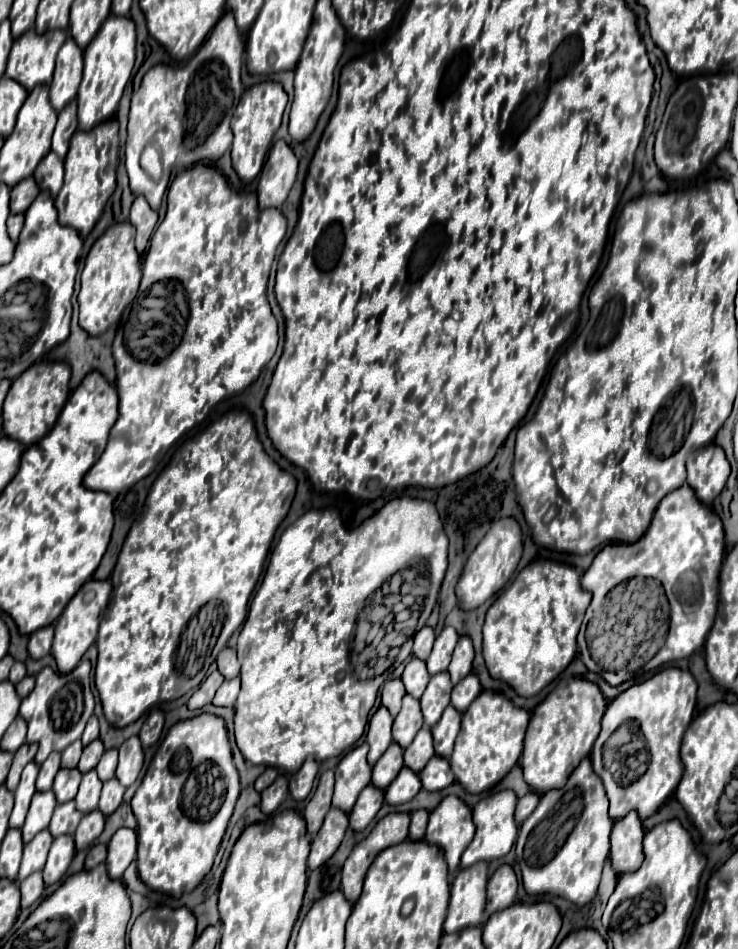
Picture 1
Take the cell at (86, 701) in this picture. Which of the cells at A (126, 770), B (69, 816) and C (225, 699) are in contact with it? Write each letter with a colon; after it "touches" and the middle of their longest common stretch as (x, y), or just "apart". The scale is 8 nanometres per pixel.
A: apart
B: apart
C: apart

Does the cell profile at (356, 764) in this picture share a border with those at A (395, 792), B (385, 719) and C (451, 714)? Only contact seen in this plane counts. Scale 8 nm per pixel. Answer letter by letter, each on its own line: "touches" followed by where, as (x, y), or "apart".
A: apart
B: touches (367, 755)
C: apart

